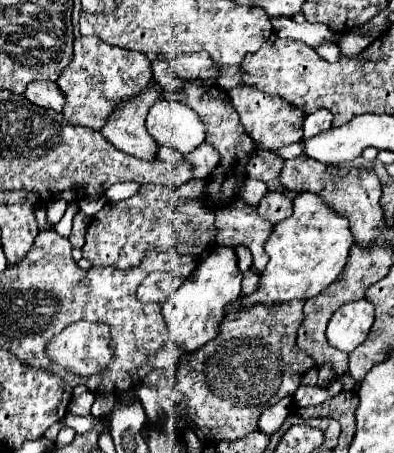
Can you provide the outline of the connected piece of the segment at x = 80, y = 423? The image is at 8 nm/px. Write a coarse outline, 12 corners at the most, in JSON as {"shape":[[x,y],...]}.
{"shape":[[67,413],[62,419],[66,427],[77,434],[90,431],[99,422],[92,415],[75,416]]}

